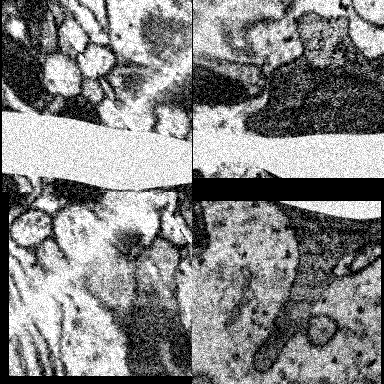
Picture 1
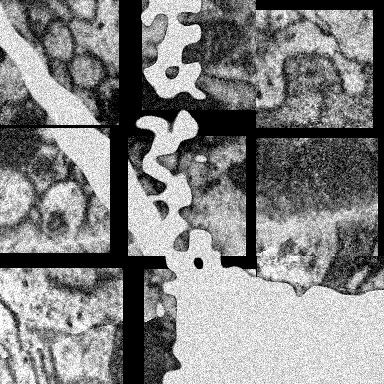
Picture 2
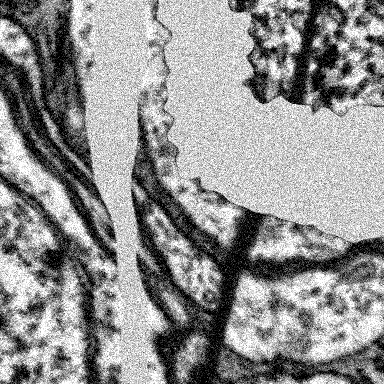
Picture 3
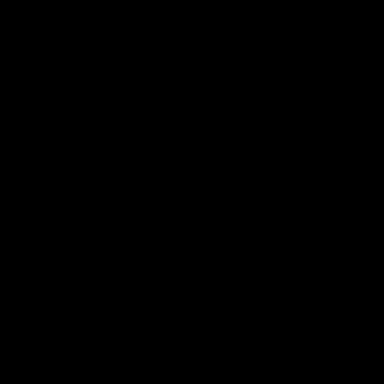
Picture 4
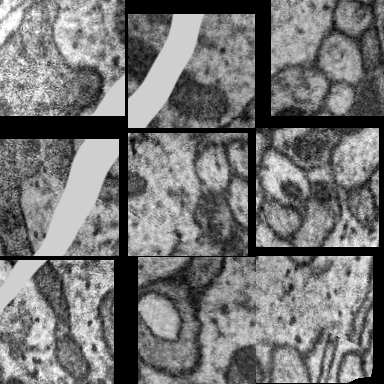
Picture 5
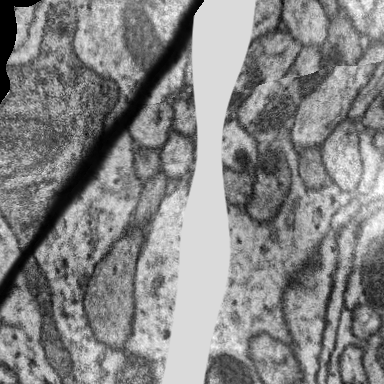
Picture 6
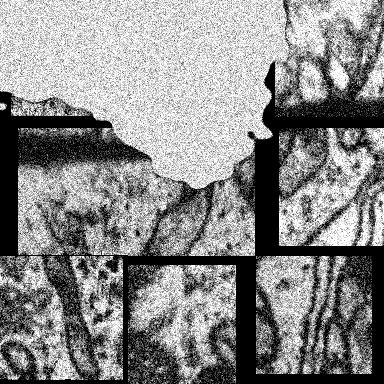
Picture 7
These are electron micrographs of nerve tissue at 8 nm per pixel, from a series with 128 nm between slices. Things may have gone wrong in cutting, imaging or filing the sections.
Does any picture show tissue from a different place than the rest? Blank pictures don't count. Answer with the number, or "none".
3

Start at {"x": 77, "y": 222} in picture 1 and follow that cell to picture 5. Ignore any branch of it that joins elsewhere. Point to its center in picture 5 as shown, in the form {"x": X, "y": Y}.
{"x": 358, "y": 153}

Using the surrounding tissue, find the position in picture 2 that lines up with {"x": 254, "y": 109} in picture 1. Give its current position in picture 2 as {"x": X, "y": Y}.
{"x": 234, "y": 160}

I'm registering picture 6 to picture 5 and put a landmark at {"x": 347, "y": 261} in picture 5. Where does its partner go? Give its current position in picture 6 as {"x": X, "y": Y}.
{"x": 314, "y": 236}

